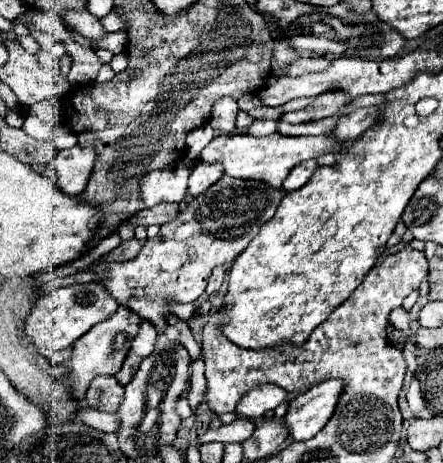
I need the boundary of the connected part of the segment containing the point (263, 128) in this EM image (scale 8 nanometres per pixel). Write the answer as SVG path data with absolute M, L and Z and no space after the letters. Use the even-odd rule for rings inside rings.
M255 120L251 126L245 128L245 134L249 134L249 136L269 136L275 130L277 130L275 120Z

